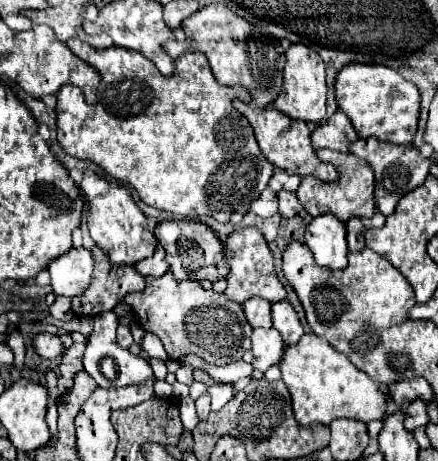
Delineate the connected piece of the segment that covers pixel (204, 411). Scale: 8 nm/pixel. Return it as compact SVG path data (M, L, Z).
M203 394L201 398L197 398L197 416L199 416L199 422L205 422L211 408L209 408L209 394Z

